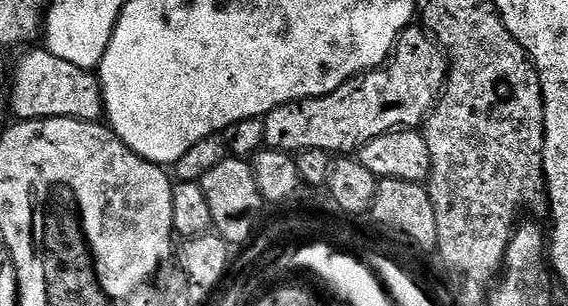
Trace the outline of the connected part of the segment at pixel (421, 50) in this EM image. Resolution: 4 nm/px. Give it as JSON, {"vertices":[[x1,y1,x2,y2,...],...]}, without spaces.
{"vertices":[[422,26,405,28,394,44,389,60,381,68,372,72,364,72,353,76,344,86,340,86,327,96,314,96,311,100,293,100,290,104,282,104,264,117,264,138,266,147,277,152,297,154,304,150,320,150,331,154,354,154,365,146,372,138,380,138,380,134,388,134,395,130,414,130,425,125,426,118,442,90,446,86,448,61,443,49,438,47,437,40]]}

